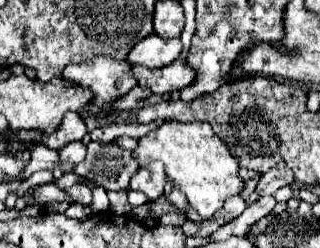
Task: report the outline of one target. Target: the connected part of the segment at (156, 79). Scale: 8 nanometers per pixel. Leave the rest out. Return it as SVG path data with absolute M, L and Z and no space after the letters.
M180 58L174 60L174 64L166 68L156 68L156 70L134 66L134 74L138 82L150 88L154 94L170 94L174 90L182 90L190 86L196 78L194 68L190 68L186 60L180 60Z

